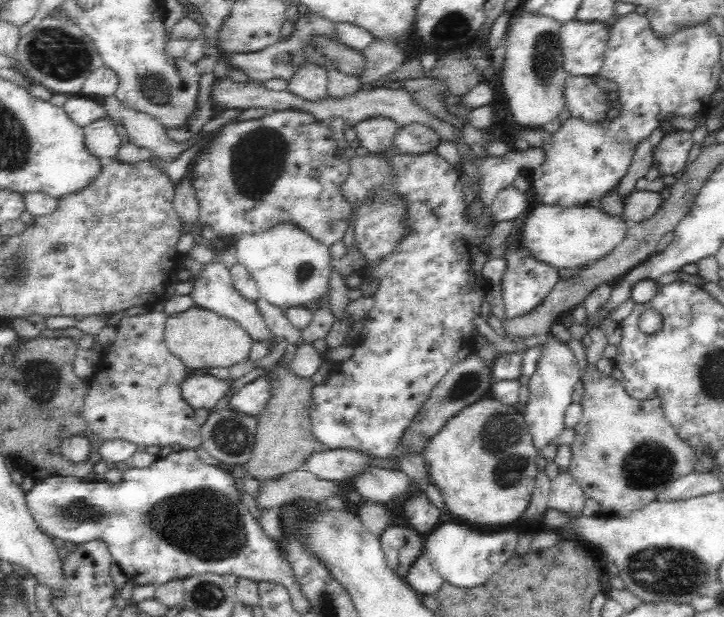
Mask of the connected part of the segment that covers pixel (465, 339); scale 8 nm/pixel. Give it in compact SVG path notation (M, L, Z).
M432 150L429 153L424 154L408 154L401 153L398 156L388 157L390 163L394 165L394 171L396 171L395 182L389 187L389 192L393 196L399 196L404 198L408 205L408 216L406 216L406 223L408 223L408 236L398 244L398 248L394 248L394 254L390 254L388 258L384 258L380 262L380 266L369 274L368 279L378 278L380 279L380 286L373 294L375 303L370 312L366 314L366 325L362 330L362 333L357 338L357 343L353 343L354 353L346 361L334 363L328 366L327 380L323 384L315 385L312 389L311 405L310 405L310 420L311 431L320 444L324 445L325 449L336 448L352 448L360 450L364 453L368 453L372 457L388 458L396 452L398 444L406 428L410 428L410 422L416 418L420 408L424 406L432 388L444 378L444 375L456 364L459 360L465 358L466 355L474 351L477 346L477 339L483 338L488 342L496 342L496 338L503 338L494 332L486 322L486 317L480 314L480 303L484 295L487 294L490 286L488 279L482 275L483 264L492 258L492 254L484 254L481 251L481 240L489 233L489 230L496 222L493 210L491 208L484 208L484 214L481 218L481 227L476 231L471 221L468 223L464 219L464 206L465 206L465 194L462 188L462 182L460 182L460 174L454 171L450 164L446 160L442 159L437 153Z

